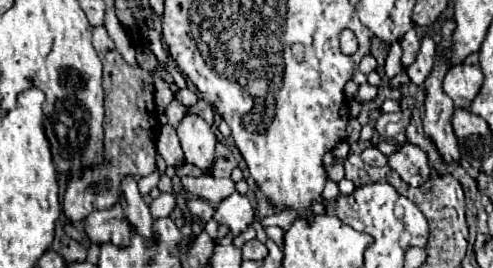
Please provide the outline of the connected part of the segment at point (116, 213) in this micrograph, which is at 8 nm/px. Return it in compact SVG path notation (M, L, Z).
M118 203L104 211L92 211L84 219L84 231L92 243L106 243L106 241L112 241L114 245L130 243L128 219Z

